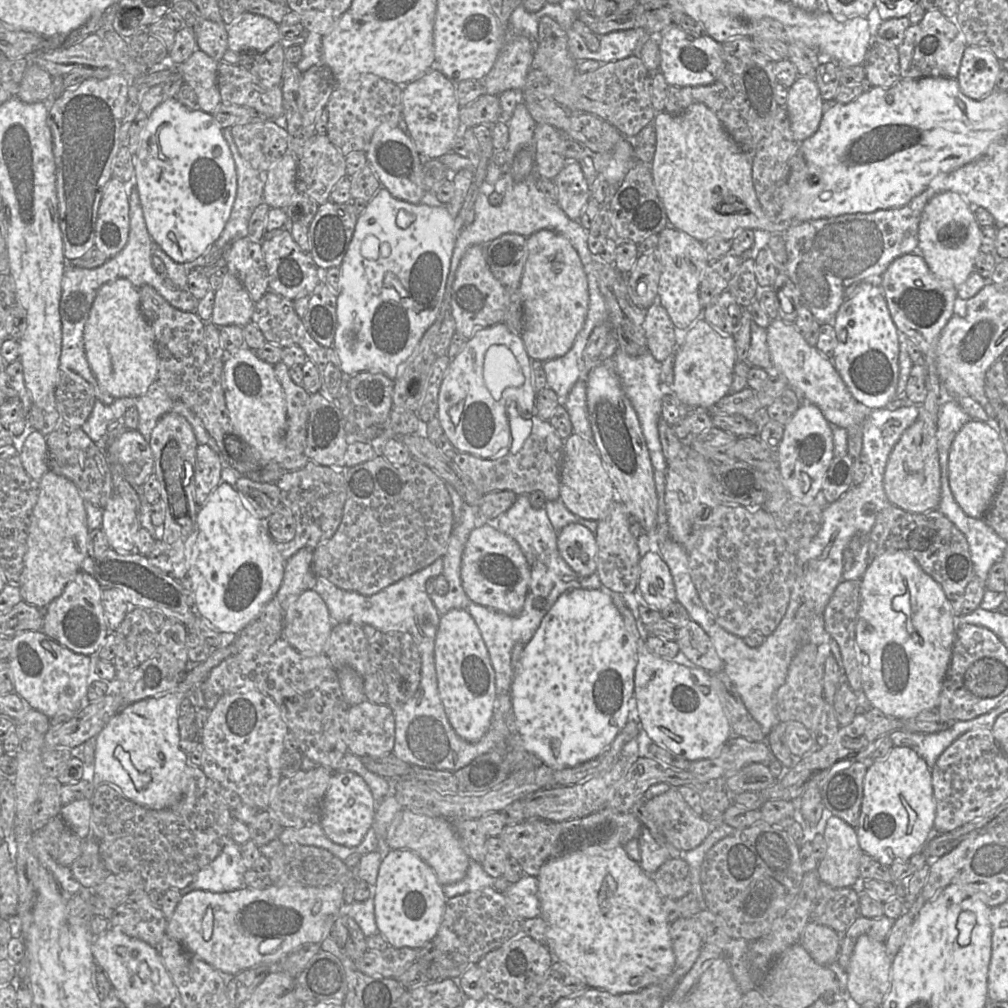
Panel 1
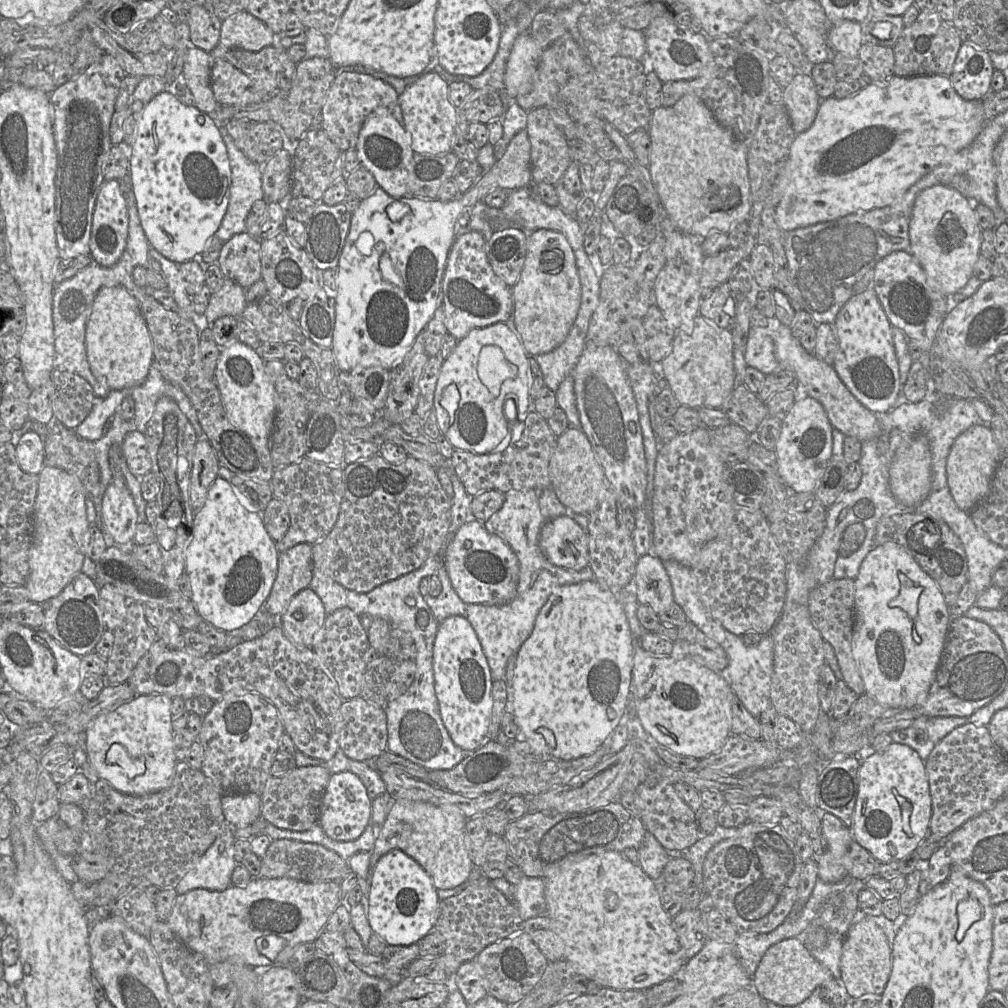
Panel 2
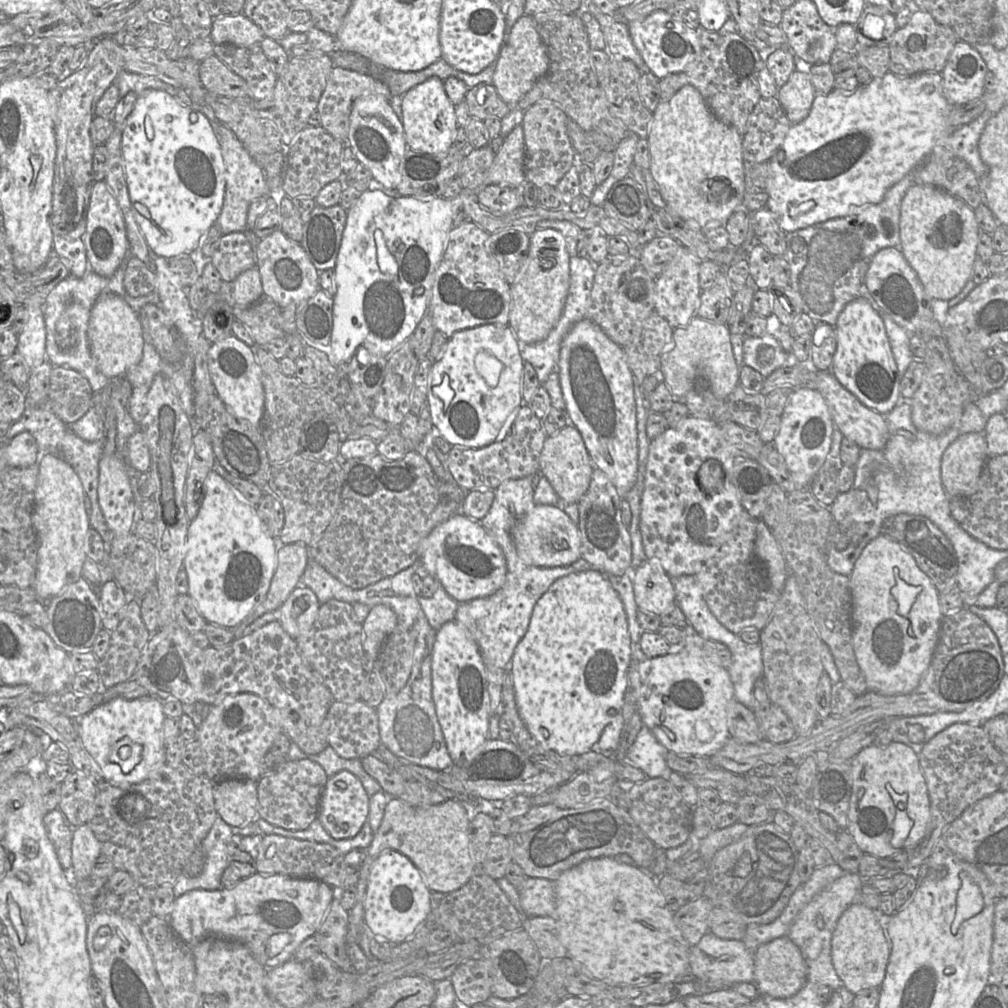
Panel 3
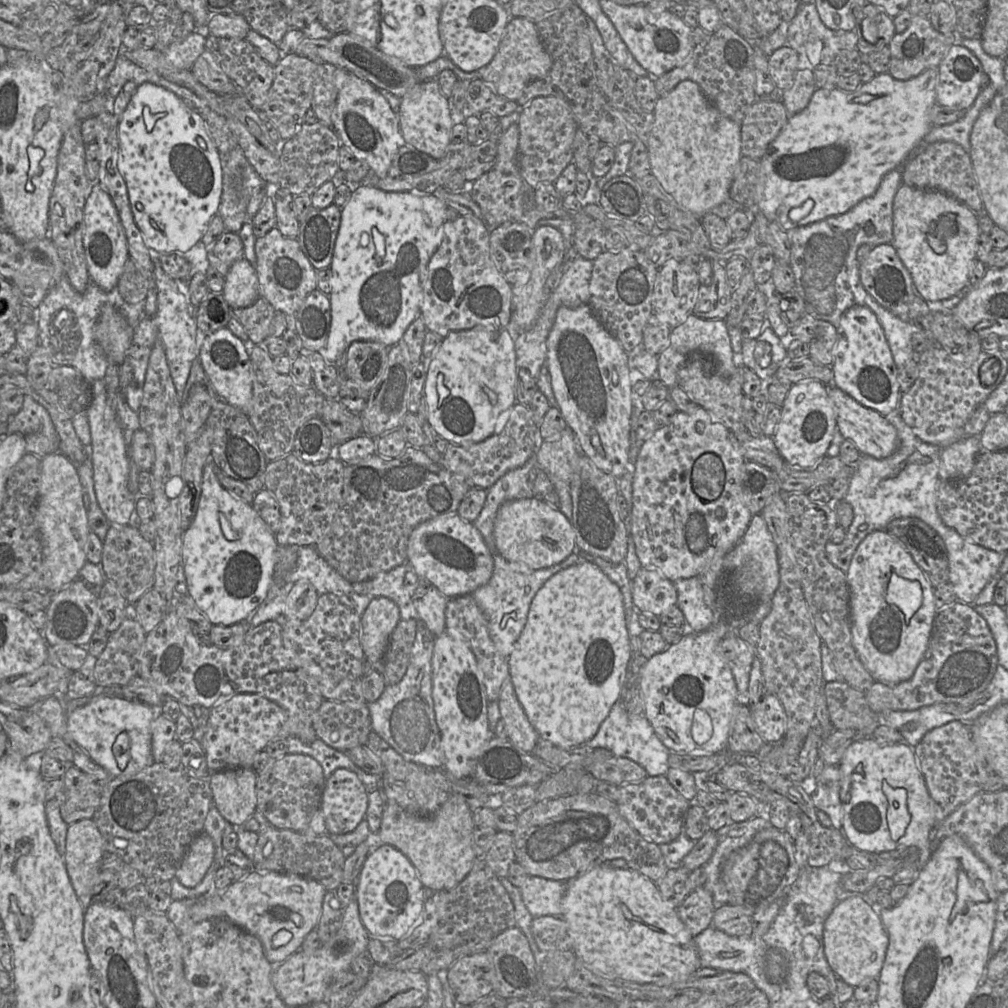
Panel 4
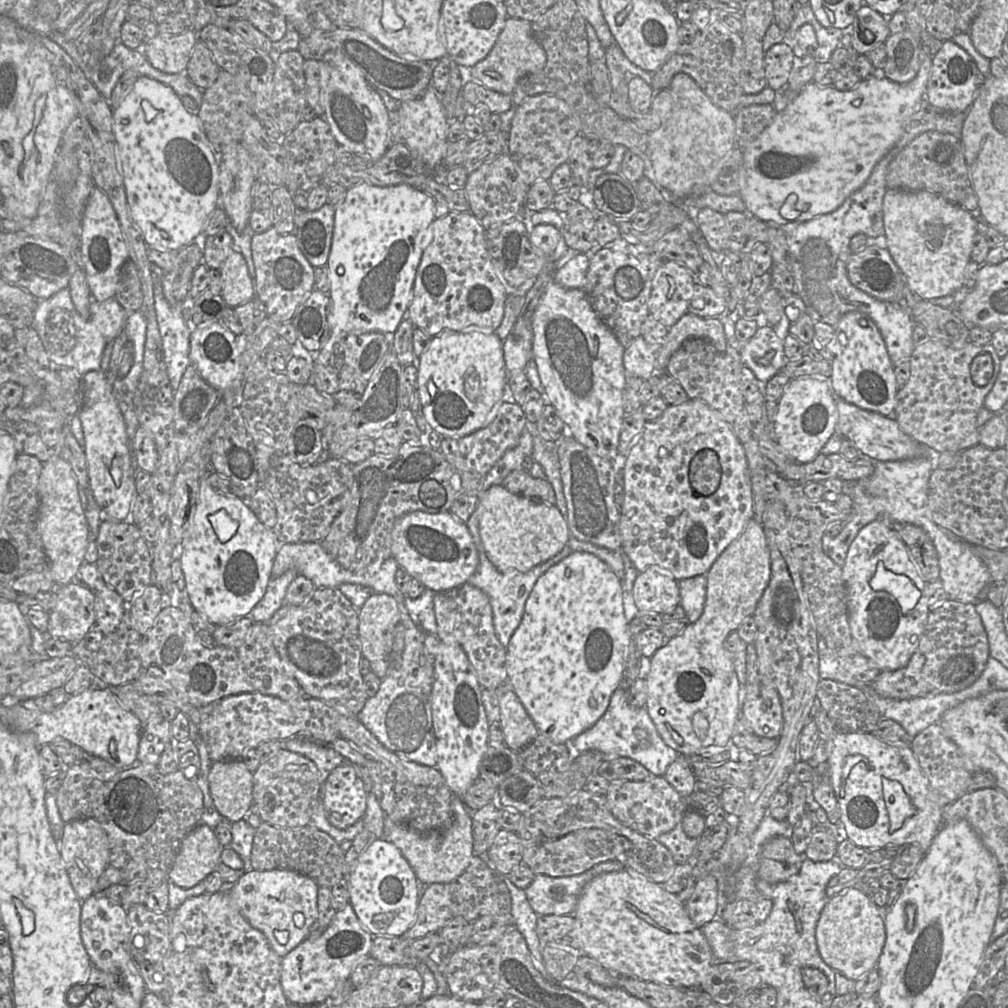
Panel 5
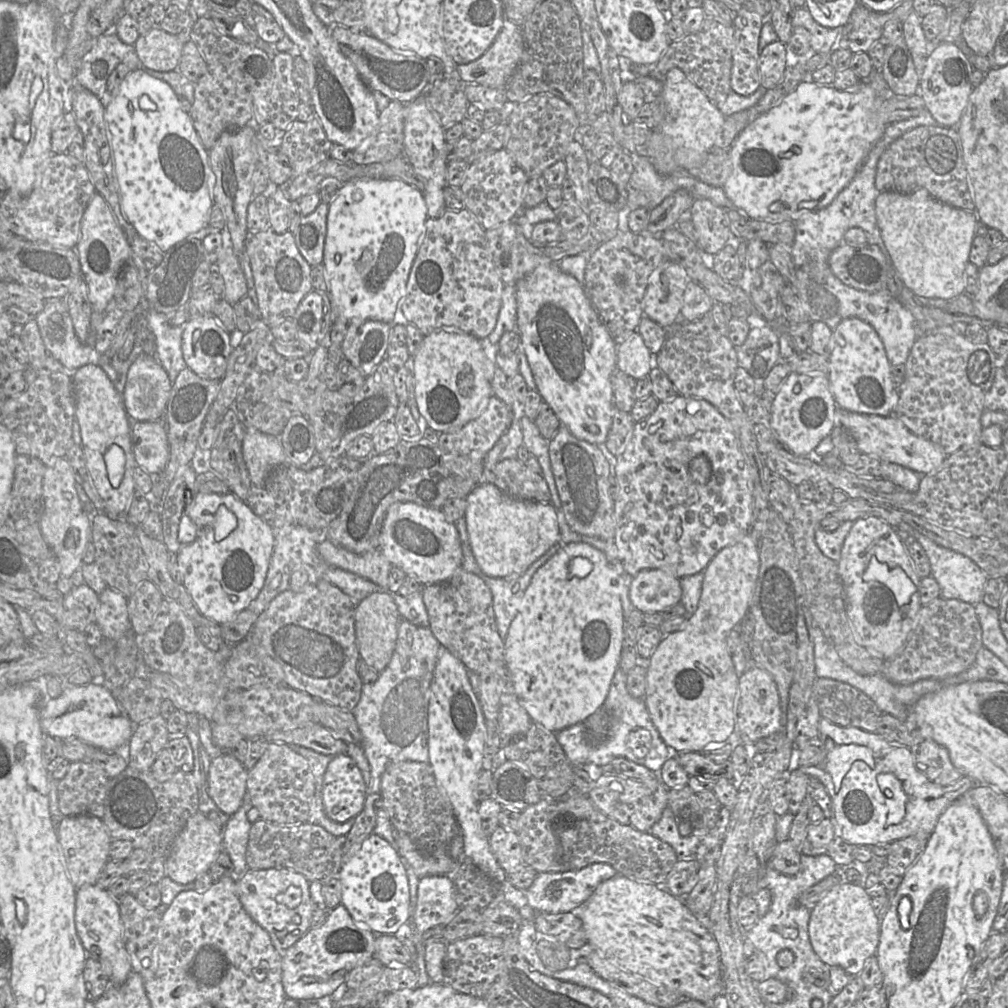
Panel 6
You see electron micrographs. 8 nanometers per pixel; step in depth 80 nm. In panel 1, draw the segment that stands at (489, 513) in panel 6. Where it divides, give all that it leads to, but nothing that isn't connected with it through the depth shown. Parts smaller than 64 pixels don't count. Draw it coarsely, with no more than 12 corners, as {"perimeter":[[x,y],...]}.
{"perimeter":[[587,527],[558,531],[561,557],[580,576],[596,573],[597,543]]}

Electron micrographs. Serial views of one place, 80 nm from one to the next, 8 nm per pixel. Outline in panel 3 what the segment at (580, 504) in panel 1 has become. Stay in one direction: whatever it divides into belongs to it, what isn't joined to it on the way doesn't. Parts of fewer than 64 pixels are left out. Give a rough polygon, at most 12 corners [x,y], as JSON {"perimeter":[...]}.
{"perimeter":[[575,426],[545,439],[540,473],[578,503],[594,464]]}

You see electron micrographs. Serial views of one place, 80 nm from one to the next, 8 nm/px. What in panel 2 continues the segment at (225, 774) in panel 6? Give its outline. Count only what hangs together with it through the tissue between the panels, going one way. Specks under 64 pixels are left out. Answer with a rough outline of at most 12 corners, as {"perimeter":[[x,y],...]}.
{"perimeter":[[256,793],[221,797],[226,822],[250,826],[260,817]]}

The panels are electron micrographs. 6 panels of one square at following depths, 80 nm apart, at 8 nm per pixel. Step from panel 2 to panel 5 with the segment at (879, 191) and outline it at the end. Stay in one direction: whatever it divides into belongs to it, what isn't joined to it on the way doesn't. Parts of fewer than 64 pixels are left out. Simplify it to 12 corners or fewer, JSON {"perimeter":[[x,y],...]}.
{"perimeter":[[814,81],[743,149],[738,196],[777,225],[838,209],[926,99]]}

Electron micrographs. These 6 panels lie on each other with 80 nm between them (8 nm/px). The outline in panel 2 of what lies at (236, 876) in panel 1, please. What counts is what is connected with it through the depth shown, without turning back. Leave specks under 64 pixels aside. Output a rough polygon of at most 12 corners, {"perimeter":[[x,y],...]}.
{"perimeter":[[233,827],[214,843],[176,886],[177,894],[230,887],[239,864]]}

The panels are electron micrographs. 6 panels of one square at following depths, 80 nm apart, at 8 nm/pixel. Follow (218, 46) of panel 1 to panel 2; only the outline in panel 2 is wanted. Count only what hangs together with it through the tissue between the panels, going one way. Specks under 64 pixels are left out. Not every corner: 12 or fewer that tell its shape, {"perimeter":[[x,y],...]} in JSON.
{"perimeter":[[189,6],[191,47],[211,52],[221,20],[203,6]]}

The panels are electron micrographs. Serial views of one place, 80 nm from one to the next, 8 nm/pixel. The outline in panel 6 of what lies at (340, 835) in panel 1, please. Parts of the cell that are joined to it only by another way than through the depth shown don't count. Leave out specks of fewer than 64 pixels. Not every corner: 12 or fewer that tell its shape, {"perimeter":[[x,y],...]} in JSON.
{"perimeter":[[337,754],[323,778],[323,805],[344,823],[362,811],[368,788],[355,761]]}

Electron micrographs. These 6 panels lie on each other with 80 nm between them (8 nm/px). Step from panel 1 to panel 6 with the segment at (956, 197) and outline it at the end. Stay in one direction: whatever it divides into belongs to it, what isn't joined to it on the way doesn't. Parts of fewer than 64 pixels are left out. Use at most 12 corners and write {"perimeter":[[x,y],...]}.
{"perimeter":[[880,192],[878,227],[917,296],[965,291],[976,213]]}

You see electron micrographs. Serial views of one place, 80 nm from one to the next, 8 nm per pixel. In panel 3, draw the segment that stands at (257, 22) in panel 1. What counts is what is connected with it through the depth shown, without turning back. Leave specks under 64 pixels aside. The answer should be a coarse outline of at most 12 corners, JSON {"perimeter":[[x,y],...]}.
{"perimeter":[[243,13],[213,18],[214,45],[259,45],[262,30]]}

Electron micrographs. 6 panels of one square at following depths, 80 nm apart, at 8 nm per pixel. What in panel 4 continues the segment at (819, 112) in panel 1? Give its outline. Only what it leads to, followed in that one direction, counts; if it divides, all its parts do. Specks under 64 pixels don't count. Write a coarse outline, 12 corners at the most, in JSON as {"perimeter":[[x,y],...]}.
{"perimeter":[[797,70],[780,100],[789,116],[805,109],[816,90],[813,70]]}

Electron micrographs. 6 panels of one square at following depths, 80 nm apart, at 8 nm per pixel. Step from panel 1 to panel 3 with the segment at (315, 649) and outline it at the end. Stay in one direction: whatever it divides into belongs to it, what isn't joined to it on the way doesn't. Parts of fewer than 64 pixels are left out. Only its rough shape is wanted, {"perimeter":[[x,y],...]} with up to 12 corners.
{"perimeter":[[298,586],[280,607],[279,622],[294,639],[313,625],[321,603]]}

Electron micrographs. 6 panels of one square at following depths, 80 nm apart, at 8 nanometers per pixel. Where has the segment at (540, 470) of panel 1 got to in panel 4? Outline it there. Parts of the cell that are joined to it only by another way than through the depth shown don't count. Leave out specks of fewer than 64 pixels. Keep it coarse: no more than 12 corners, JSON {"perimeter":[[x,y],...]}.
{"perimeter":[[528,405],[500,433],[449,443],[442,466],[488,489],[542,441]]}

